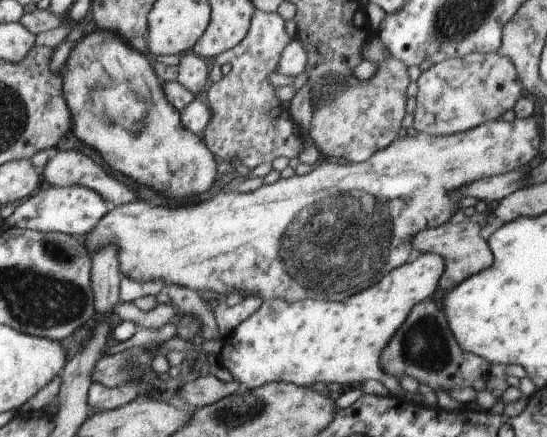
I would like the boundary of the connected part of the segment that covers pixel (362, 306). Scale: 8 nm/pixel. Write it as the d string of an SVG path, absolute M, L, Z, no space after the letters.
M422 252L402 266L387 272L374 286L365 288L342 302L326 302L311 298L303 298L298 302L266 300L228 336L218 355L219 361L245 390L254 390L264 384L280 381L307 387L318 382L351 385L373 379L382 382L390 395L404 398L405 390L398 383L398 379L382 370L382 350L388 346L398 328L406 322L412 308L432 297L444 269L445 262L442 256Z

